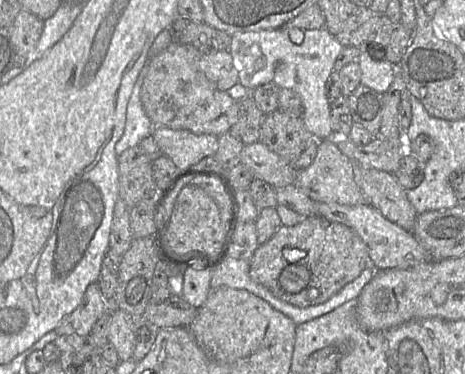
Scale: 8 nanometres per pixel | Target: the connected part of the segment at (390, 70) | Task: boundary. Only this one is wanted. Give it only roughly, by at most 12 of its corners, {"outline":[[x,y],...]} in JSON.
{"outline":[[383,46],[359,47],[361,85],[385,93],[398,66],[387,59],[375,61]]}

